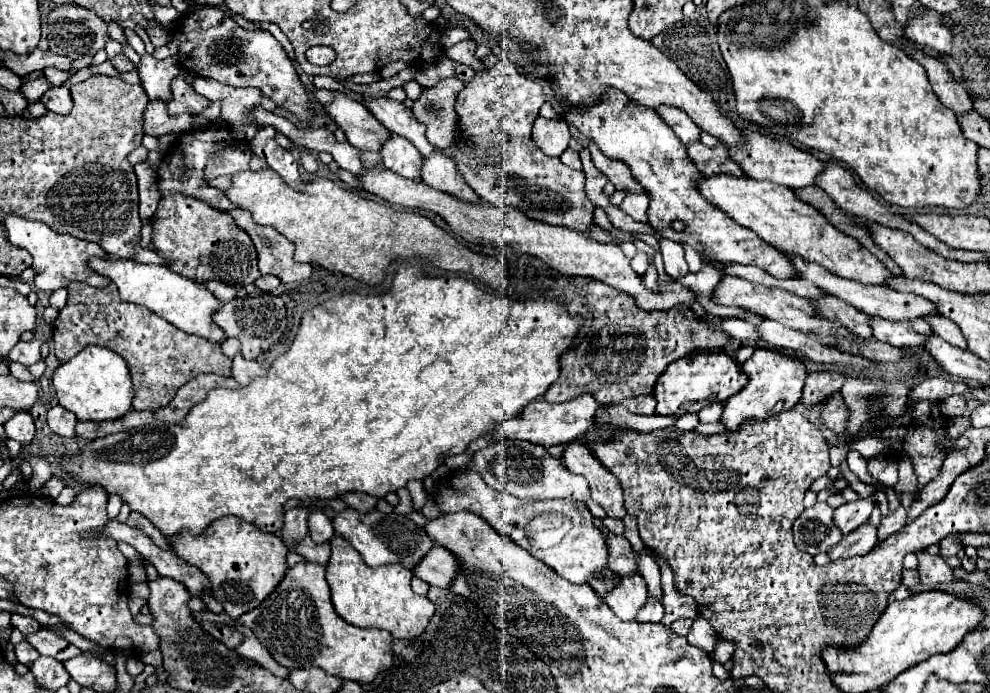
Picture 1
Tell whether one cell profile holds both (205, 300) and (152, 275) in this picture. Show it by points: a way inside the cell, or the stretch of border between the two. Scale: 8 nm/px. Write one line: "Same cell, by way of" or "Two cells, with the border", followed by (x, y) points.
Same cell, by way of (179, 289)

